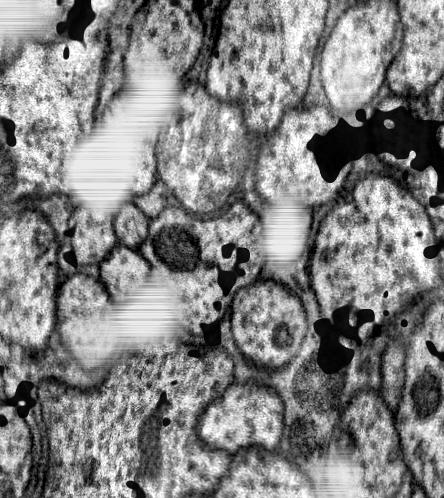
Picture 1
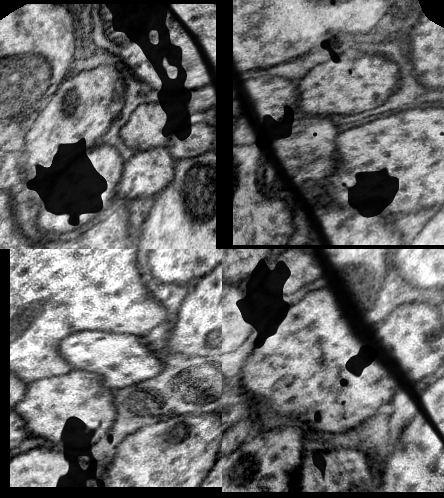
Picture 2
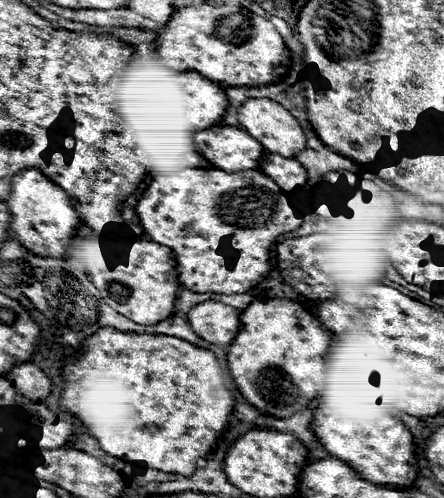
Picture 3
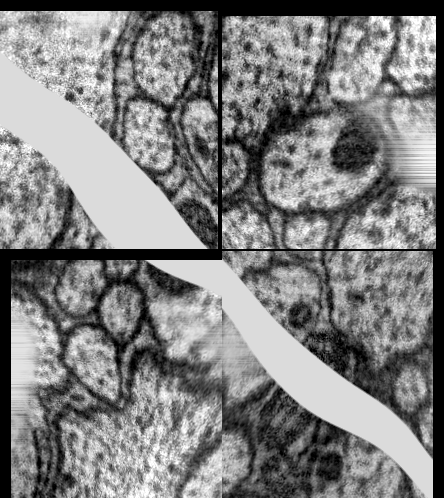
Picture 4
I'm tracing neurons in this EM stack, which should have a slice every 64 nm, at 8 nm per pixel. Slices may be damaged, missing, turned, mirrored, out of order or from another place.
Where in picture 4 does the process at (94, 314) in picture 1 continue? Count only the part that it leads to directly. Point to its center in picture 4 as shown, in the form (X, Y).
(92, 359)

